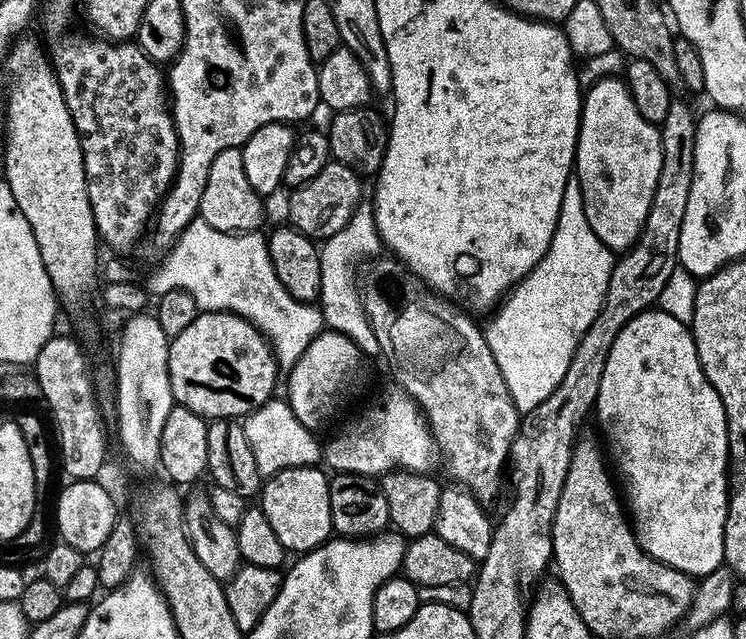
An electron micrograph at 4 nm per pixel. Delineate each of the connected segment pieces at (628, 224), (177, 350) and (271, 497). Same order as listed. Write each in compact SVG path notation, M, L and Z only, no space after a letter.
M623 79L600 80L589 92L587 89L583 93L580 109L580 133L576 139L574 176L584 199L586 218L594 234L598 234L598 238L607 248L627 250L639 240L661 170L660 129L646 118L642 118L642 114L638 114L638 106L634 106L634 98L628 93L627 83Z
M201 311L182 334L171 337L168 369L177 405L203 418L243 418L273 399L278 365L268 337L249 320L230 311Z
M320 466L291 468L267 477L258 496L259 507L263 508L278 542L289 553L303 554L320 547L333 535L330 518L330 480Z

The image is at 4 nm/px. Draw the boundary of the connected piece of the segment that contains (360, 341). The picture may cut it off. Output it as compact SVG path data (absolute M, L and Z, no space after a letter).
M353 222L344 227L344 231L339 236L330 236L323 241L320 257L322 262L322 286L318 297L318 307L323 315L325 325L333 332L341 332L350 339L361 350L373 347L371 331L368 327L368 319L364 313L364 302L362 299L362 288L352 276L339 276L336 272L344 272L351 266L352 260L348 256L356 256L364 247L368 240L360 233L359 223Z

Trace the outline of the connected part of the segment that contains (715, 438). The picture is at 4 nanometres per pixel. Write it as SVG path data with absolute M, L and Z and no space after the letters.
M649 310L647 312L639 312L634 318L630 318L630 322L626 322L626 326L622 326L622 330L618 334L618 338L614 338L614 346L610 346L610 354L606 358L606 370L602 370L602 382L598 386L598 394L596 395L595 411L600 411L600 420L604 423L604 432L608 435L608 444L612 447L612 456L616 459L616 468L620 471L620 476L624 479L624 492L628 495L626 498L626 508L630 513L630 523L635 531L637 540L640 541L640 547L648 553L649 556L660 560L664 564L669 564L671 568L677 568L680 572L686 572L693 578L703 578L709 574L715 573L719 564L725 563L724 558L724 523L728 517L728 494L730 491L730 473L728 471L728 423L726 422L726 410L722 406L719 394L714 390L714 386L706 378L704 368L700 364L698 358L698 350L696 349L696 340L692 337L689 325L678 318L671 317L670 314L661 310Z

